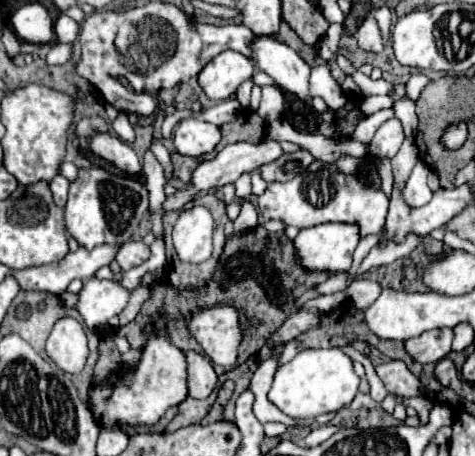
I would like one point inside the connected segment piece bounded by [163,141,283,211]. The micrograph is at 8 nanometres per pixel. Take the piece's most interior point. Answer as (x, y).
(234, 160)

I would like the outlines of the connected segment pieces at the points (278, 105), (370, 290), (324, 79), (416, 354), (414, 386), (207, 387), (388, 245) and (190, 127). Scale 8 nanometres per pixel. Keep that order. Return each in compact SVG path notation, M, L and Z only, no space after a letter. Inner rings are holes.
M263 85L263 99L261 99L261 105L257 109L257 113L269 123L269 121L275 121L281 117L283 113L283 103L285 103L285 97L283 97L283 89L277 87L277 85Z
M357 279L345 289L347 299L357 309L367 309L379 297L379 293L381 293L381 287L377 283L373 283L373 281L365 281L365 279Z
M319 65L311 69L311 77L309 77L309 95L315 97L323 97L325 103L331 109L339 109L345 105L345 95L341 91L341 87L337 85L337 81L331 77L329 67L327 65Z
M431 329L429 333L405 341L405 349L417 363L437 363L451 351L453 337L453 329Z
M391 359L391 361L375 367L375 371L391 395L403 395L403 397L423 395L423 385L421 385L419 377L413 375L403 361Z
M187 351L185 357L189 363L189 395L195 399L207 399L217 385L211 361L195 351Z
M407 233L405 241L385 241L379 247L373 247L369 251L369 255L363 259L361 267L359 267L359 275L373 269L373 267L381 267L381 265L389 265L399 257L409 255L417 245L419 245L421 237L417 237L417 233Z
M183 119L175 129L175 149L187 157L201 157L211 153L221 141L221 129L199 119Z

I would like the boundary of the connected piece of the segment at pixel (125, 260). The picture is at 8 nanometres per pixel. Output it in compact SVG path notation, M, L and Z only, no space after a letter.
M129 241L117 251L115 261L121 265L123 271L127 271L127 269L137 267L143 261L147 261L149 255L151 255L151 251L149 251L149 247L143 241Z

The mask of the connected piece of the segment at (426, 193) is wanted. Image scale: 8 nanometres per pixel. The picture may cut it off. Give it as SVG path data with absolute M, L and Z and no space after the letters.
M419 161L411 173L411 177L407 179L405 183L405 189L403 189L403 197L405 197L405 203L407 205L413 205L413 209L421 207L421 205L427 205L431 201L431 189L427 187L427 173L429 173L429 167Z

